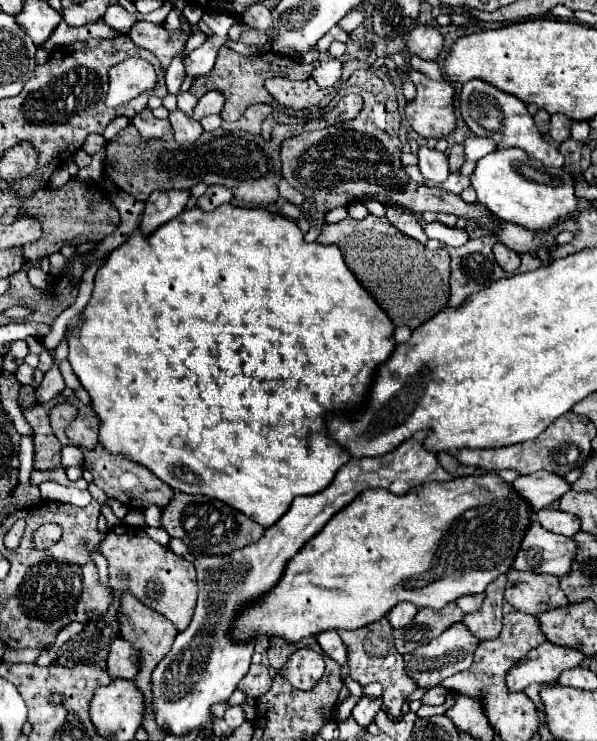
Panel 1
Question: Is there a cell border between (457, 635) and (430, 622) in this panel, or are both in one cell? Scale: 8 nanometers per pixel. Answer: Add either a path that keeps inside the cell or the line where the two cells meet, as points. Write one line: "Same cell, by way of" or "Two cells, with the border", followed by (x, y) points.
Two cells, with the border (404, 656), (439, 637), (447, 627), (462, 622)

